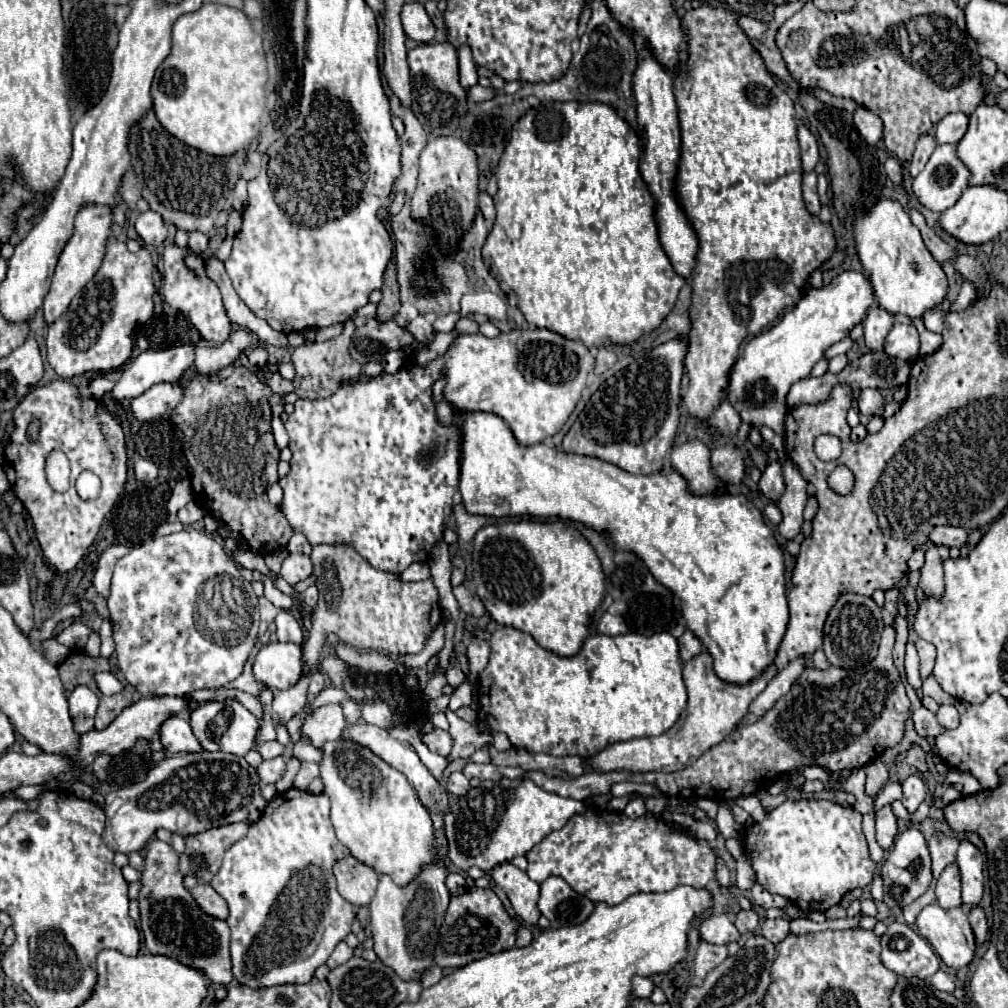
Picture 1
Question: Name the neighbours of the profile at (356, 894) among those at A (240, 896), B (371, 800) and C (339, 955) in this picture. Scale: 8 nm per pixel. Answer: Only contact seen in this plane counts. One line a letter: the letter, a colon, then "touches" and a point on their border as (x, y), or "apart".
A: touches (336, 882)
B: touches (366, 864)
C: apart

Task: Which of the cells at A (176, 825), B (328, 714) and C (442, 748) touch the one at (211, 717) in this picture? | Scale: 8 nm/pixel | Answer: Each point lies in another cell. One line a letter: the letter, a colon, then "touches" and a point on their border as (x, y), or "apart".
A: touches (223, 751)
B: apart
C: apart

